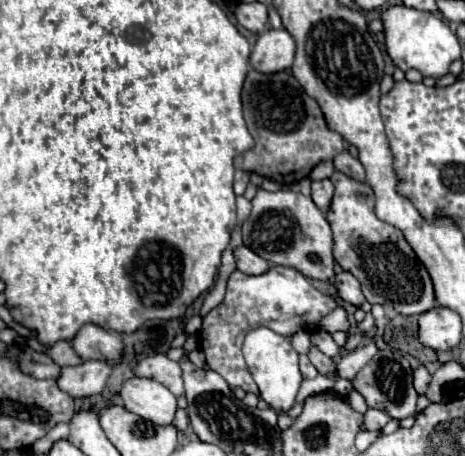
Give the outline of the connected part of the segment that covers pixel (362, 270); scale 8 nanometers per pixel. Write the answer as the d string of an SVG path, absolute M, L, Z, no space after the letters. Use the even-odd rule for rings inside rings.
M334 170L330 180L334 184L334 198L326 220L330 220L334 232L334 258L358 278L366 300L390 306L404 316L434 308L436 296L424 264L416 258L404 234L374 214L374 190L366 182L356 182L338 170Z

